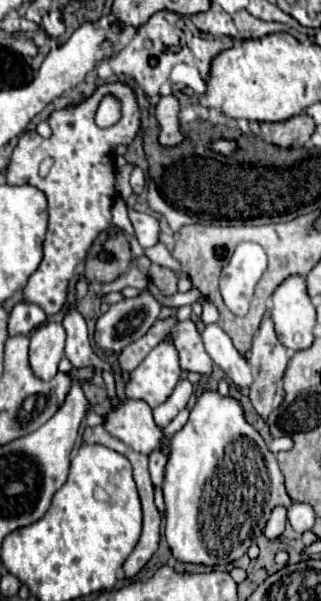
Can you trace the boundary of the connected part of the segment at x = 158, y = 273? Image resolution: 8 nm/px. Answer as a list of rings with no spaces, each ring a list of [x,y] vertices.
[[[151,265],[149,279],[155,287],[161,287],[161,291],[177,291],[177,277],[171,269],[161,265]]]

